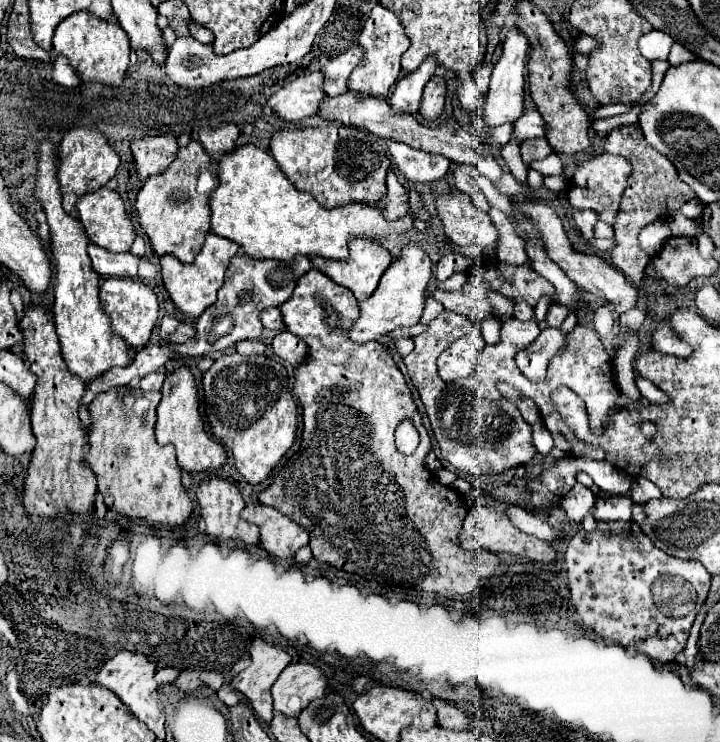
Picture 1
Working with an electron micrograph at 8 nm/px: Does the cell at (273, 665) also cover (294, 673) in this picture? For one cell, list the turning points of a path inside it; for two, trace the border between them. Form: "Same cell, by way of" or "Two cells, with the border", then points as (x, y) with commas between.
Two cells, with the border (274, 713), (273, 697), (271, 694), (272, 685), (280, 676), (280, 673), (292, 662)

